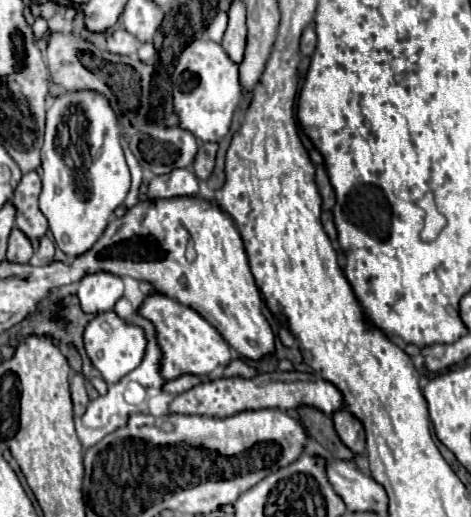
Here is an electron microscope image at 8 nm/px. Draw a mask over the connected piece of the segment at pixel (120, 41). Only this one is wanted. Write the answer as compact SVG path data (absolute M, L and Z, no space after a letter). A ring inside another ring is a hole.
M116 29L114 33L106 35L106 43L108 51L118 55L132 55L138 51L138 39L134 39L134 35L130 35L124 29Z

